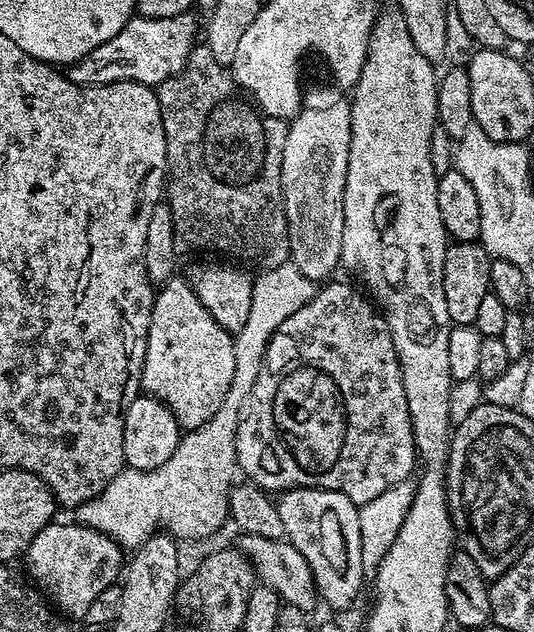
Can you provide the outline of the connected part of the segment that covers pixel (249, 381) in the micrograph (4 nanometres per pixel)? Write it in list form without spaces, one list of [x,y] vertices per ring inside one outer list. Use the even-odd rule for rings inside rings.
[[[292,263],[261,270],[254,277],[252,312],[234,337],[236,371],[232,373],[232,383],[228,387],[228,395],[224,395],[224,403],[220,403],[220,411],[216,411],[208,423],[185,430],[168,463],[160,463],[160,467],[152,471],[129,467],[121,469],[98,497],[74,508],[73,520],[107,533],[126,551],[137,549],[159,530],[178,539],[206,537],[216,532],[222,524],[227,524],[230,491],[236,481],[234,473],[238,469],[238,422],[247,408],[260,367],[265,362],[266,348],[280,323],[300,311],[300,307],[312,300],[315,292],[315,282],[309,281]]]

